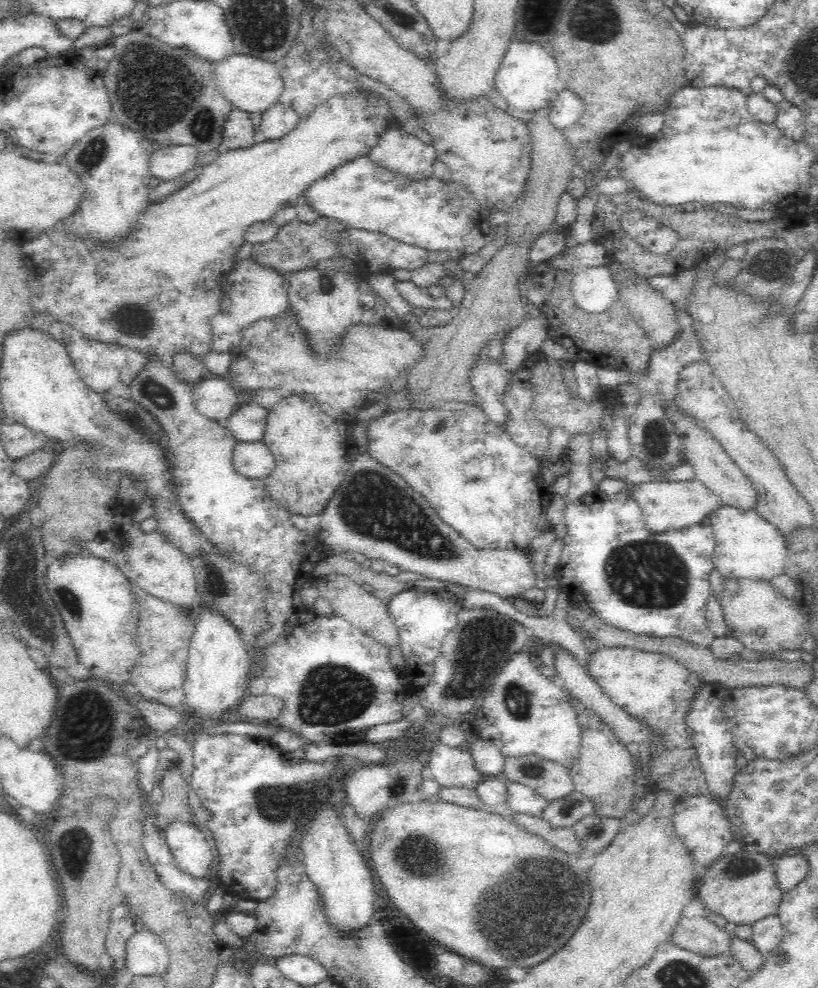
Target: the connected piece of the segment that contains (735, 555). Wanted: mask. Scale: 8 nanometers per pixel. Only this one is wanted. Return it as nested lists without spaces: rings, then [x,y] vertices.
[[[720,504],[705,519],[714,529],[715,555],[713,566],[721,576],[751,576],[771,580],[782,574],[784,564],[784,538],[774,524],[770,524],[754,508],[741,508]]]

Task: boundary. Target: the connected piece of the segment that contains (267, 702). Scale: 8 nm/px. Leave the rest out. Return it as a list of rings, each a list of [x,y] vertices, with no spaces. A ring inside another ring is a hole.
[[[248,695],[241,702],[239,712],[246,716],[246,721],[257,720],[274,723],[286,710],[284,700],[273,695]]]

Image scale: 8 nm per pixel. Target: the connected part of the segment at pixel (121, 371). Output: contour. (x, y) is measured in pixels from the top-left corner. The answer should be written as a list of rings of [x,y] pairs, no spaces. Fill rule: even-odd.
[[[36,316],[30,325],[40,326],[42,330],[51,332],[54,338],[66,344],[78,378],[98,394],[108,393],[108,390],[116,385],[129,387],[133,384],[133,380],[139,377],[139,374],[146,372],[153,363],[148,355],[115,344],[96,342],[84,337],[82,333],[71,329],[68,325],[52,320],[52,318]]]

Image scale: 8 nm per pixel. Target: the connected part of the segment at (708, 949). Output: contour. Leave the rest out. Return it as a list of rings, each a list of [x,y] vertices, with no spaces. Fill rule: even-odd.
[[[707,917],[681,918],[671,939],[678,946],[701,955],[718,956],[729,950],[734,936]]]

